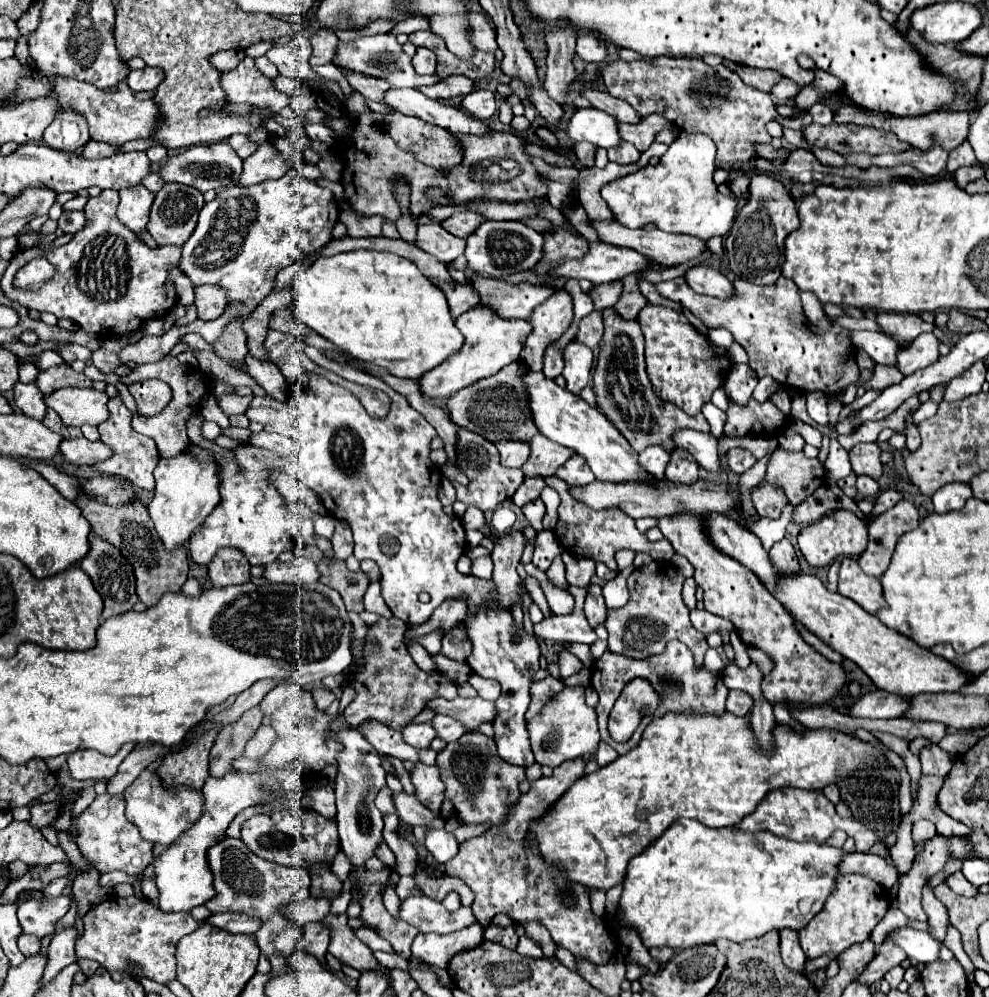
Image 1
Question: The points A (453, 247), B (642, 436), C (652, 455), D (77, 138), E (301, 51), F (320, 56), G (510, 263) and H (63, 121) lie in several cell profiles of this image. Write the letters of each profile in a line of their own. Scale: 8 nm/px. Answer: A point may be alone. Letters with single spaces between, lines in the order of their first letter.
A
B
C
D H
E
F
G

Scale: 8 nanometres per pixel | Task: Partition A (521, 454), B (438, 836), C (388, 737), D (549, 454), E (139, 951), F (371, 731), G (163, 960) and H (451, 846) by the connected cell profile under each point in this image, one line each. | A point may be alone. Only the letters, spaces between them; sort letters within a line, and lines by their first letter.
A
B H
C F
D
E G

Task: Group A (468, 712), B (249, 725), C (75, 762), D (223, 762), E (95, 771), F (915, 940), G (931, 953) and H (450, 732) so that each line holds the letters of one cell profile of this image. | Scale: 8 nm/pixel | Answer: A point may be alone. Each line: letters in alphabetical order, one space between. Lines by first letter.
A
B D
C E
F G
H

